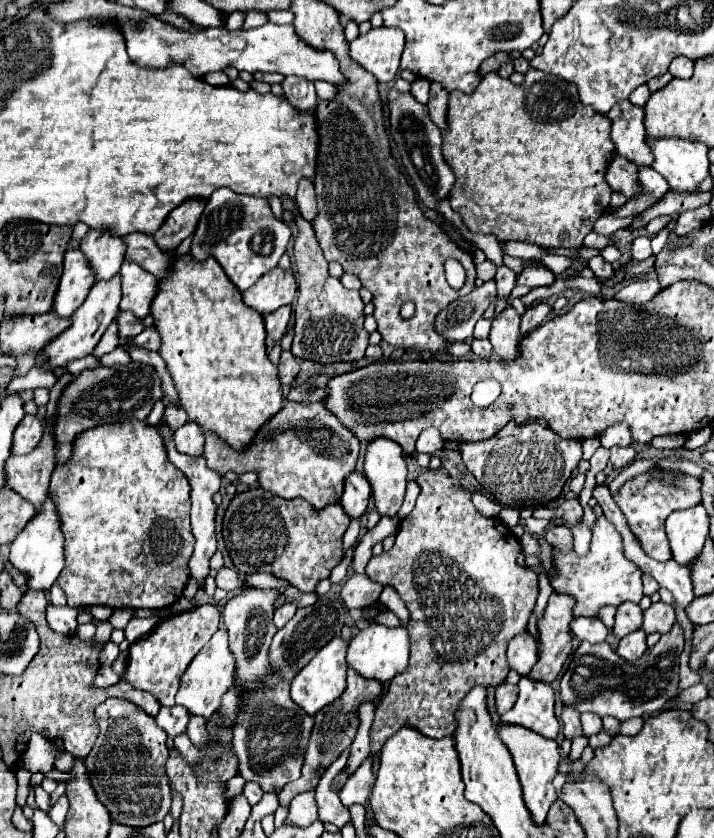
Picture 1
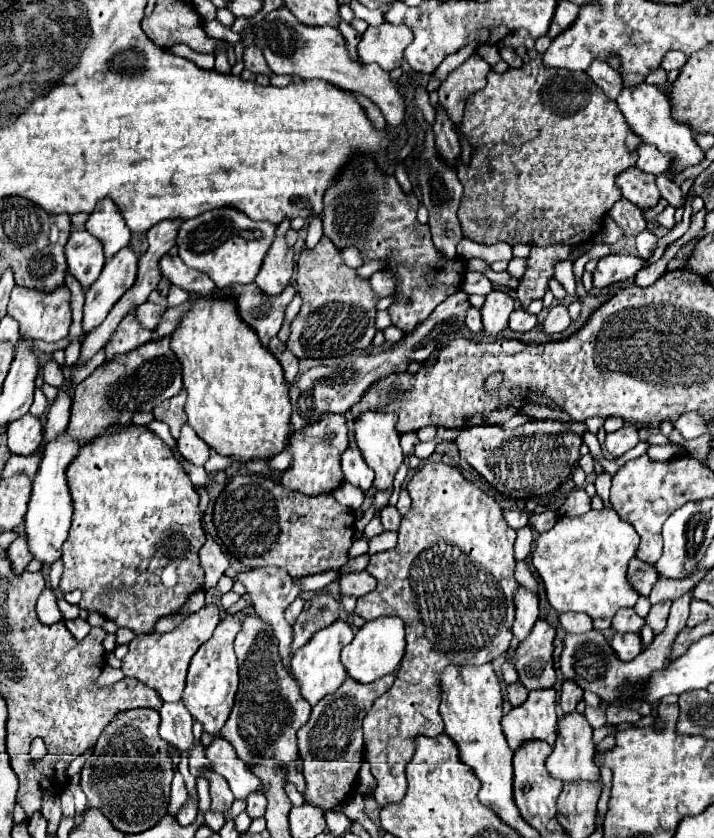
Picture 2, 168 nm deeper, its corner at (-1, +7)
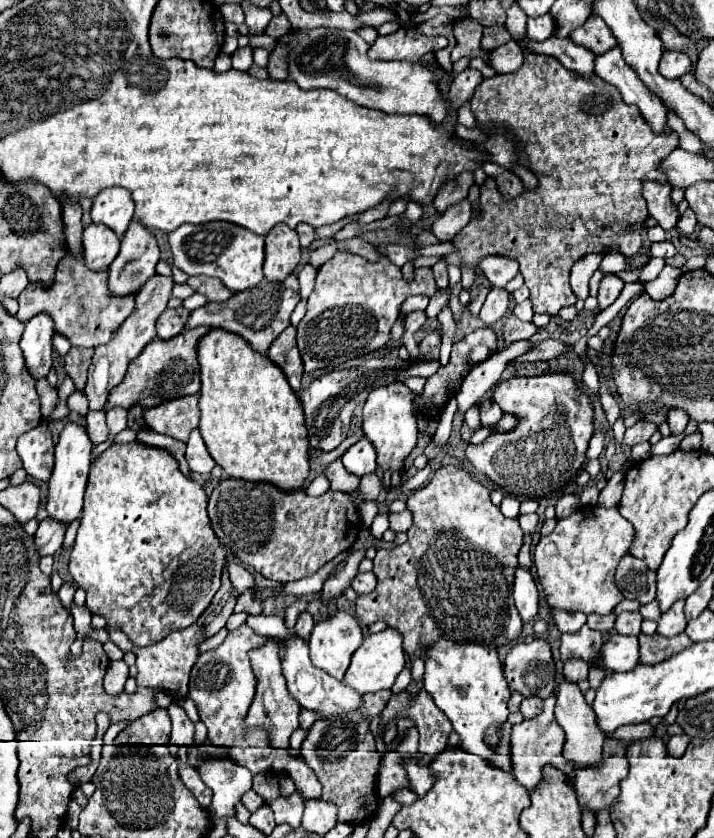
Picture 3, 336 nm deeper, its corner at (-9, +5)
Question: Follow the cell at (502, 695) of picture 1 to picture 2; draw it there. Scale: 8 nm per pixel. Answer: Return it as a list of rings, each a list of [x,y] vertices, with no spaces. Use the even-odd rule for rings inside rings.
[[[514,683],[514,685],[508,685],[508,701],[512,703],[512,707],[518,707],[526,701],[528,697],[528,691],[524,689],[522,683]]]

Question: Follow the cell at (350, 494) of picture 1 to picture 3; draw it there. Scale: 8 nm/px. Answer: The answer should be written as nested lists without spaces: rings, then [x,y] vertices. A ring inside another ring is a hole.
[[[360,439],[342,455],[342,463],[350,473],[364,477],[376,471],[376,451],[368,439]]]

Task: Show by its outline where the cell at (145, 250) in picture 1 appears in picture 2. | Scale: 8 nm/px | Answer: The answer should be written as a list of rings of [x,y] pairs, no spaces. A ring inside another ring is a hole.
[[[164,255],[160,261],[160,267],[162,267],[162,275],[168,277],[172,281],[172,285],[176,285],[188,293],[208,295],[216,289],[214,281],[210,281],[210,277],[206,277],[206,273],[190,269],[188,265],[184,265],[184,261],[180,257]]]

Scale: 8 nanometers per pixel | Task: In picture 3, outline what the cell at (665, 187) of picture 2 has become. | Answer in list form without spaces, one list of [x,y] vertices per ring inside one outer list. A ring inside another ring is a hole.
[[[690,207],[680,215],[680,221],[678,221],[676,227],[678,227],[680,235],[688,235],[688,233],[694,231],[694,227],[696,227],[696,215],[694,215],[694,211]]]

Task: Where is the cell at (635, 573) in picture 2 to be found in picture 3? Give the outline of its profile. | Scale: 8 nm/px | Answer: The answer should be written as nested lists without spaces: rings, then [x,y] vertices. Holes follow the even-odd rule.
[[[626,555],[616,569],[616,583],[626,599],[636,599],[642,605],[656,599],[656,573],[632,555]]]

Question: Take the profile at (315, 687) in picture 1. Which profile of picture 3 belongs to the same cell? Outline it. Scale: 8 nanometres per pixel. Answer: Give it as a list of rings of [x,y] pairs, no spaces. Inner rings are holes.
[[[338,611],[330,619],[314,625],[308,640],[310,659],[314,667],[342,681],[350,657],[362,645],[362,639],[364,635],[358,621],[350,613]]]

